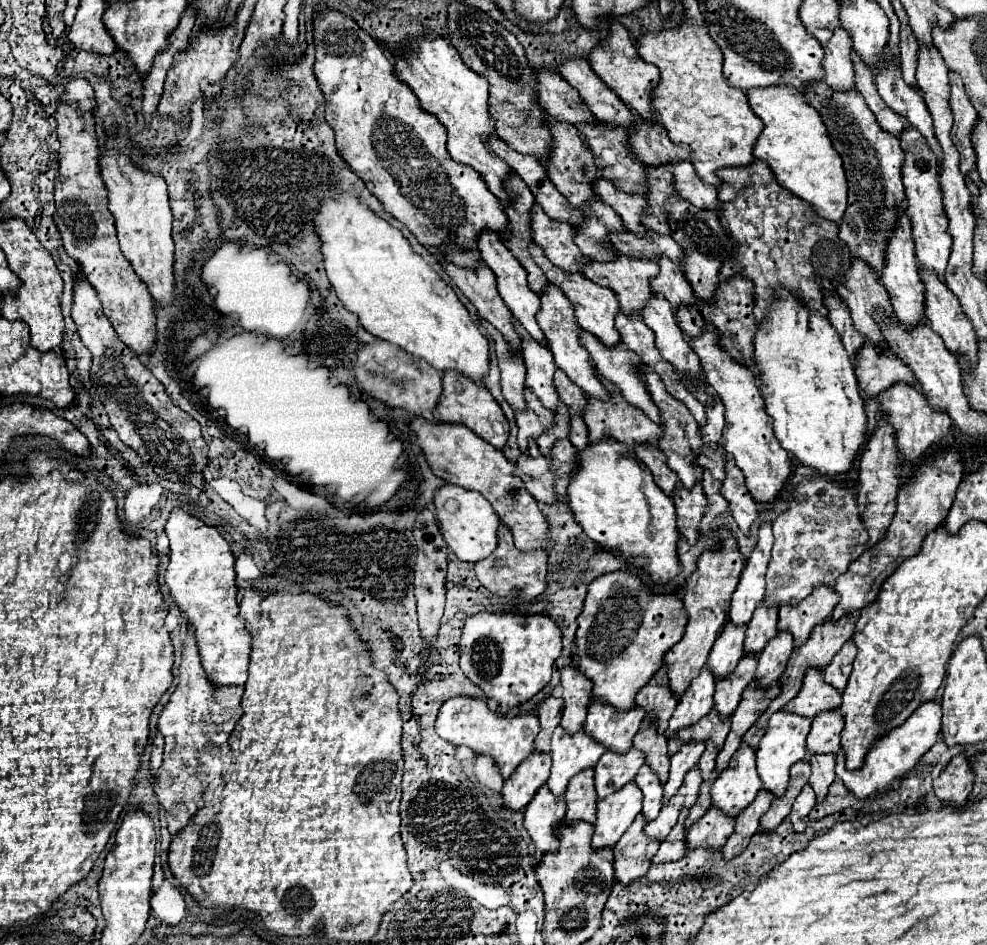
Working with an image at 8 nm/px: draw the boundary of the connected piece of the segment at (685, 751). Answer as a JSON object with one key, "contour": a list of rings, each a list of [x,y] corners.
{"contour":[[[688,743],[688,745],[682,745],[678,749],[678,753],[672,755],[670,777],[668,777],[668,783],[664,785],[664,801],[662,801],[662,805],[666,805],[670,801],[670,797],[680,789],[684,775],[692,767],[696,767],[696,763],[698,763],[702,753],[704,753],[704,745],[702,743]]]}

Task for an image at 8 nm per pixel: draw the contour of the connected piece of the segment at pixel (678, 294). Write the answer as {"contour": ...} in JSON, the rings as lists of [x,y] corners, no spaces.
{"contour":[[[660,259],[660,275],[658,279],[652,279],[652,291],[666,297],[674,309],[680,305],[694,305],[698,303],[696,295],[692,293],[692,287],[688,285],[688,279],[684,277],[684,271],[678,263],[672,263],[670,259]]]}

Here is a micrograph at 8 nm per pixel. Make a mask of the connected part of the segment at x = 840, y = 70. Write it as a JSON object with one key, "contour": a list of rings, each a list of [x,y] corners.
{"contour":[[[842,27],[836,29],[832,39],[824,47],[826,57],[822,61],[822,67],[826,69],[824,83],[836,91],[852,91],[854,85],[854,65],[852,65],[852,39],[848,37],[848,31]]]}

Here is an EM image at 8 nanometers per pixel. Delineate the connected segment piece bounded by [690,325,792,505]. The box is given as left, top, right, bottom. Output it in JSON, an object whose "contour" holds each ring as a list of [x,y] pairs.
{"contour":[[[706,325],[706,331],[690,339],[690,345],[694,353],[700,357],[702,369],[704,369],[704,381],[716,391],[716,395],[722,399],[726,407],[726,427],[724,427],[724,449],[734,457],[736,467],[742,469],[746,477],[746,487],[756,503],[768,505],[772,503],[778,493],[784,489],[790,473],[792,473],[792,461],[790,455],[782,449],[782,445],[776,441],[772,431],[772,417],[768,417],[764,407],[764,397],[760,395],[760,389],[756,385],[756,377],[746,369],[744,365],[738,365],[720,345],[718,335],[714,333],[712,325]]]}

